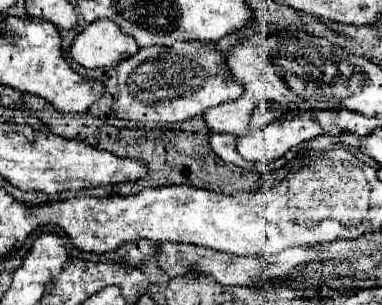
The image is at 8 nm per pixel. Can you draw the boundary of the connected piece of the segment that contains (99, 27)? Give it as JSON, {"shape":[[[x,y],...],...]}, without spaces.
{"shape":[[[100,19],[90,23],[74,41],[70,55],[76,63],[88,69],[114,67],[120,61],[138,53],[134,37],[120,31],[112,19]]]}

